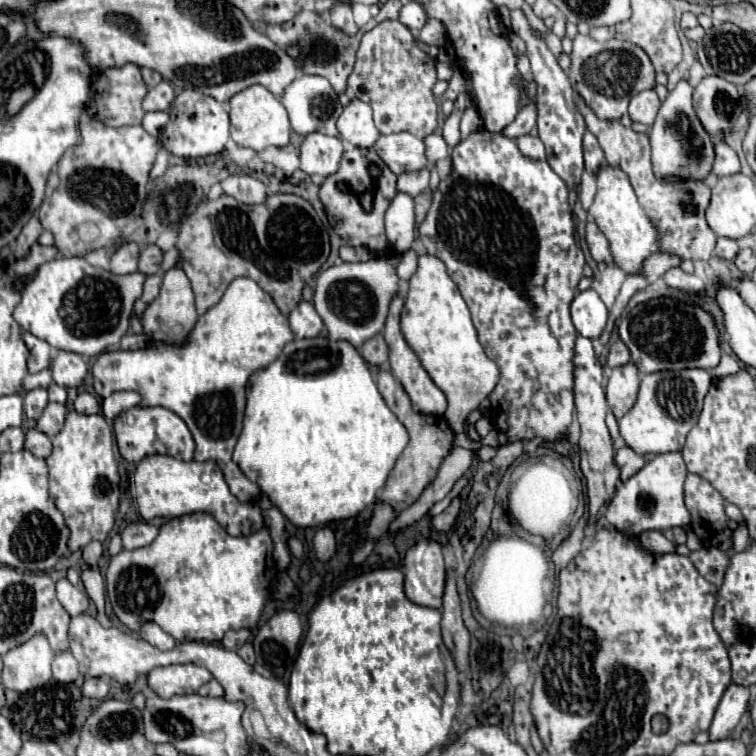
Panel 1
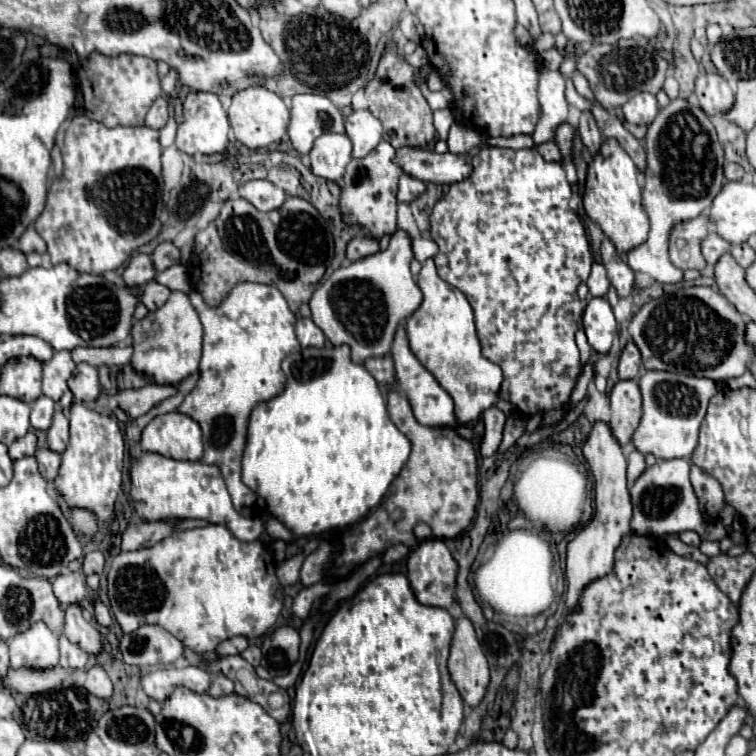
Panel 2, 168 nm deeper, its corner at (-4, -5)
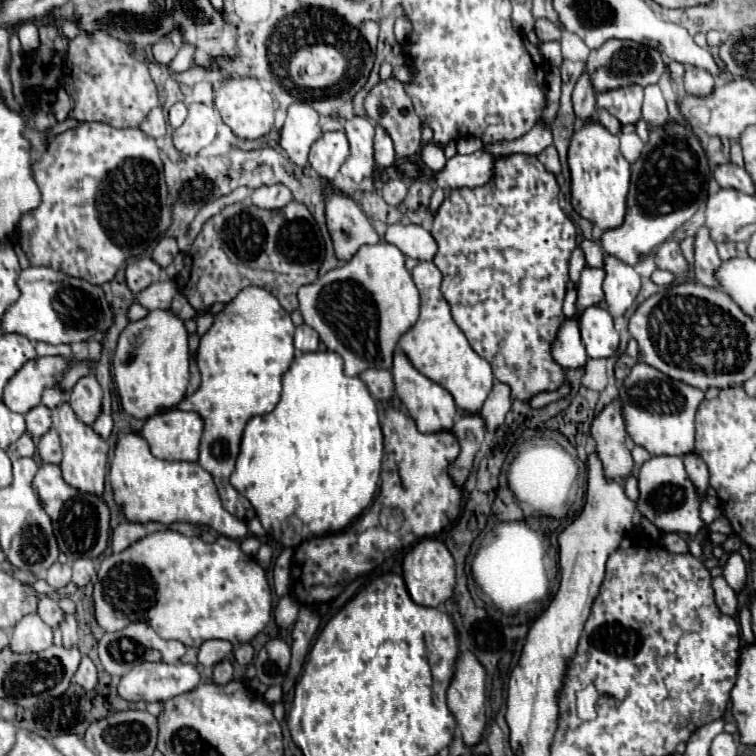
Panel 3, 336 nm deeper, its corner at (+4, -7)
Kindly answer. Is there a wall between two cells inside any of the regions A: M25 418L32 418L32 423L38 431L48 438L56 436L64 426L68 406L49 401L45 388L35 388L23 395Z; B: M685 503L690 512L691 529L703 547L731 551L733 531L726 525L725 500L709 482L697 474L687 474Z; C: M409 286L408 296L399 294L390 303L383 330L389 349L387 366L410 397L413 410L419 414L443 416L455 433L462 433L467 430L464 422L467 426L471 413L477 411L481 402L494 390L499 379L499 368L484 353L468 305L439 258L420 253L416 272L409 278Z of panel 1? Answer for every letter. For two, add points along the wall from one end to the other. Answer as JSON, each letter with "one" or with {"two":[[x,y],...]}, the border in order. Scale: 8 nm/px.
{"A":{"two":[[49,401],[38,419],[33,422]]},"B":"one","C":{"two":[[404,296],[400,331],[423,369],[444,394],[446,407],[443,415]]}}

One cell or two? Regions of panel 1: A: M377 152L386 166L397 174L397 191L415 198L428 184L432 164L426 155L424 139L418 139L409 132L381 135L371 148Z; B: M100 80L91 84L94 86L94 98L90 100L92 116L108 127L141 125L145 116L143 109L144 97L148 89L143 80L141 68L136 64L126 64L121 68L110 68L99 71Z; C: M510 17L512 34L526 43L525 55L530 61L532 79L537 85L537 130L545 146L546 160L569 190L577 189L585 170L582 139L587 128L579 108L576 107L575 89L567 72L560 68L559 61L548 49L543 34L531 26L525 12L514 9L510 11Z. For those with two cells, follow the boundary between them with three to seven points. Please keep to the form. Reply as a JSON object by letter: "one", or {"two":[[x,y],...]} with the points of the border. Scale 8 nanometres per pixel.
{"A":{"two":[[430,168],[424,167],[413,171],[405,171],[397,175]]},"B":"one","C":"one"}

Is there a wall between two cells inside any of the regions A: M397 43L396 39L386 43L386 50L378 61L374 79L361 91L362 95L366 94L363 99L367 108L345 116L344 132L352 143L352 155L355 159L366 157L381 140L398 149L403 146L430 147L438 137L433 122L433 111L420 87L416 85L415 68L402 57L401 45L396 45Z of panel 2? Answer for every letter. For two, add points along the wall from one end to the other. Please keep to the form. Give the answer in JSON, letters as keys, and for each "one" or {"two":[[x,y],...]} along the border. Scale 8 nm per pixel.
{"A":{"two":[[366,109],[381,125],[383,139]]}}

